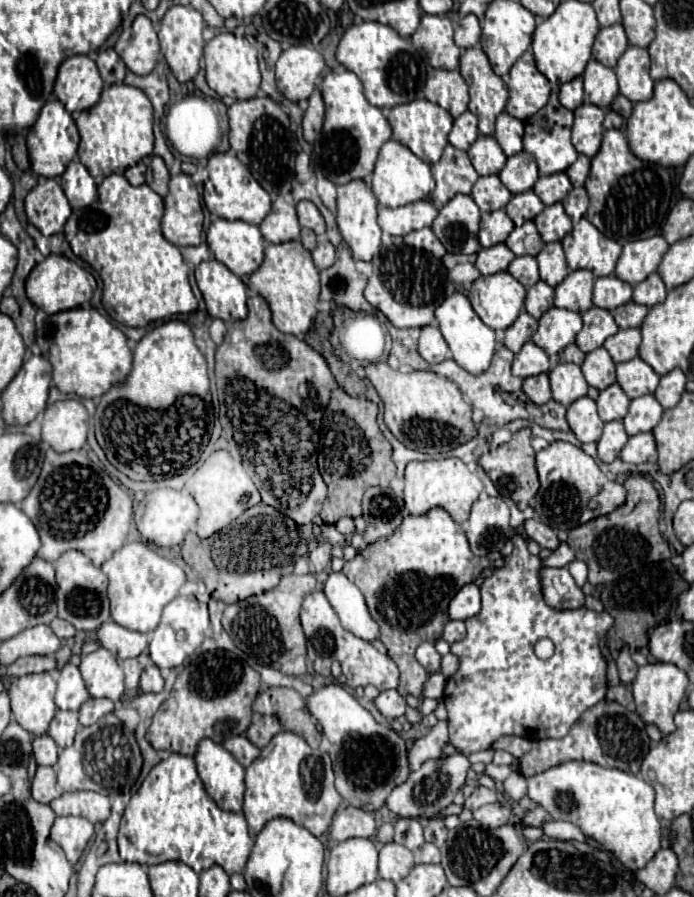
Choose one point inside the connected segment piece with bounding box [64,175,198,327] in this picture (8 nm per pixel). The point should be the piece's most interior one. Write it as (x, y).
(145, 278)

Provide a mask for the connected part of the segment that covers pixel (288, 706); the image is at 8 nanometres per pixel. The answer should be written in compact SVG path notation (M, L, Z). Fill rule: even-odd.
M270 687L256 697L252 709L262 715L276 715L286 731L304 737L314 749L320 745L318 721L308 713L304 699L294 689Z

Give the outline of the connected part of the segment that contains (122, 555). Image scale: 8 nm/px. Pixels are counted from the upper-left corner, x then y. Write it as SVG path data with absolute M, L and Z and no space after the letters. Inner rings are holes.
M142 541L128 543L120 551L116 551L102 565L102 571L110 579L108 599L110 599L112 619L122 627L140 631L140 633L148 633L158 625L164 605L170 603L178 595L178 589L186 581L182 567L164 559Z

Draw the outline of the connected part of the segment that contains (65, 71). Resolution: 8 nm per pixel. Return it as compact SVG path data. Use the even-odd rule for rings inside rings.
M72 55L62 61L54 83L54 95L68 113L90 109L98 103L104 81L88 55Z

